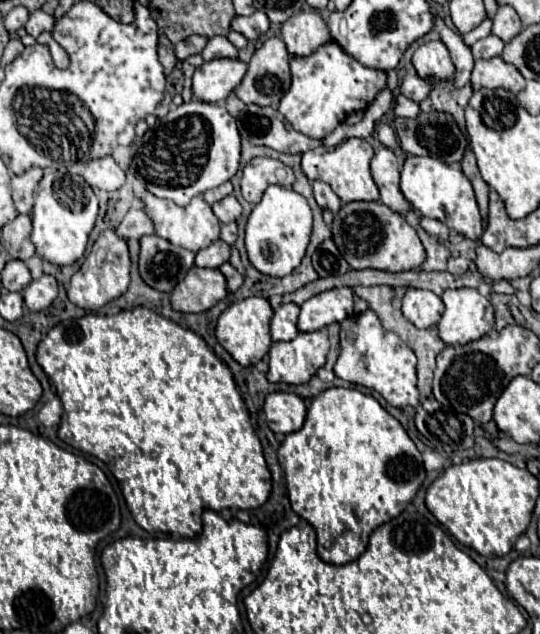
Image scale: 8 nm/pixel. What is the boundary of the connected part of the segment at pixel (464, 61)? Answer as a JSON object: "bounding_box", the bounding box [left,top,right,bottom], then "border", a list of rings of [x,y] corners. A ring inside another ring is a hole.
{"bounding_box":[434,18,474,88],"border":[[[434,18],[436,20],[436,26],[440,28],[440,36],[442,36],[442,42],[446,44],[448,52],[450,52],[450,58],[456,66],[456,72],[454,72],[454,78],[450,80],[450,84],[454,88],[462,88],[470,82],[470,72],[472,72],[472,66],[474,66],[474,58],[472,58],[472,52],[470,48],[462,42],[462,36],[452,32],[448,26],[444,26],[444,22],[440,18]]]}

